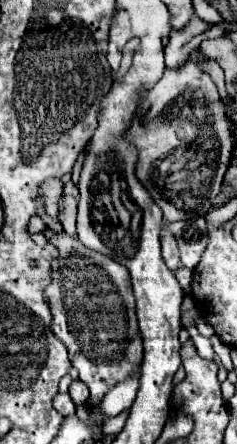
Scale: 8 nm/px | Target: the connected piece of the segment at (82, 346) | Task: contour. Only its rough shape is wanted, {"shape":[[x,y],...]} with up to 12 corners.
{"shape":[[66,232],[50,328],[90,390],[142,362],[130,272]]}

